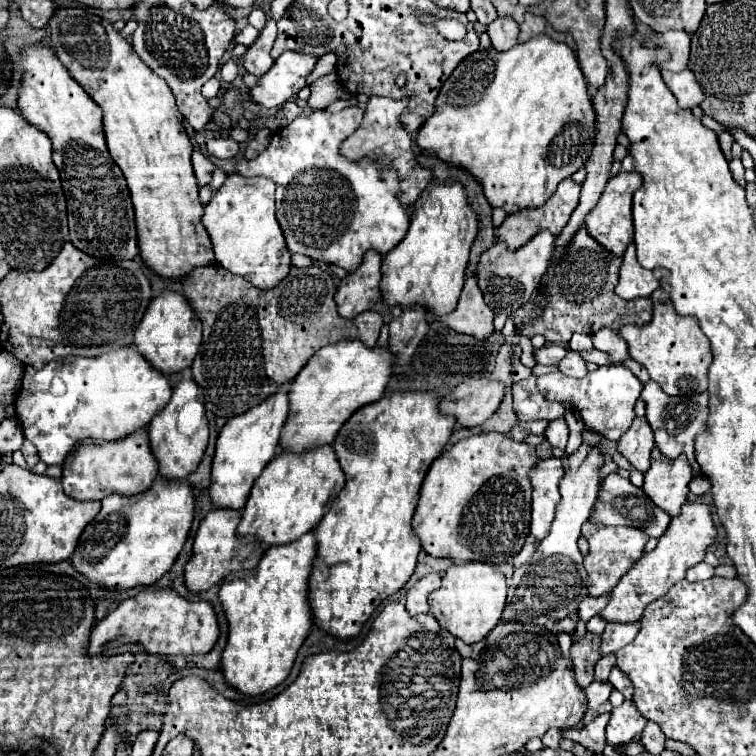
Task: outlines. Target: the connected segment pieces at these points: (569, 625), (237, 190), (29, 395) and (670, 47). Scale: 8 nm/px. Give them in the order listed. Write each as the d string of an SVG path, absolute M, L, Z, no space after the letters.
M569 615L569 617L565 617L563 621L557 621L557 625L555 625L555 635L559 635L561 631L573 633L573 631L575 631L575 625L577 625L577 615Z
M229 175L221 189L205 205L201 223L205 225L215 259L235 275L243 275L257 289L273 289L291 271L291 253L275 219L275 187L269 179L245 179Z
M135 345L119 347L111 353L93 359L67 359L65 363L47 363L43 369L25 367L21 391L15 399L17 419L21 421L25 439L29 439L45 465L63 465L65 457L85 439L117 441L139 429L145 429L149 421L169 403L171 385L167 377L149 367Z
M667 31L661 35L665 45L661 49L671 53L671 61L663 63L663 69L669 71L683 71L689 63L689 49L691 49L691 35L685 31Z

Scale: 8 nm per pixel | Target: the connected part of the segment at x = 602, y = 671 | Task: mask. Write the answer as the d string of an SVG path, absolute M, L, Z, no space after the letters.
M611 653L611 655L605 655L605 657L597 663L597 667L595 667L595 677L597 677L597 679L607 679L609 673L611 673L611 669L613 669L613 665L615 665L615 655L613 655L613 653Z

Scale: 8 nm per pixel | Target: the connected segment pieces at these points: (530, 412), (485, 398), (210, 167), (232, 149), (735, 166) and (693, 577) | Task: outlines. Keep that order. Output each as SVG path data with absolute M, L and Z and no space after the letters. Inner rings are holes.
M537 377L513 385L513 411L519 421L555 421L563 417L561 403L553 403L537 389Z
M465 379L457 385L449 397L443 397L439 403L439 411L443 415L453 415L461 427L479 427L485 419L489 419L501 399L505 395L505 387L499 381L491 379Z
M193 153L193 169L195 169L195 175L197 175L197 181L201 185L207 185L211 181L211 175L215 171L215 165L209 157L205 157L203 153Z
M211 139L207 141L207 151L209 155L217 157L217 159L231 159L239 153L239 143L229 139Z
M733 157L731 163L729 163L729 167L731 167L731 173L733 173L733 179L735 179L739 185L745 187L747 181L745 181L745 177L743 177L745 169L743 169L743 165L741 165L741 159L739 159L739 157Z
M697 563L695 567L691 567L687 571L687 581L703 581L703 579L711 579L715 575L715 569L707 563Z

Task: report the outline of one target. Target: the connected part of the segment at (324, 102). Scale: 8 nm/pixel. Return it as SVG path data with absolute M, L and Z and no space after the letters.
M329 73L311 85L311 97L307 105L311 109L327 109L331 103L341 99L341 85L337 73Z

